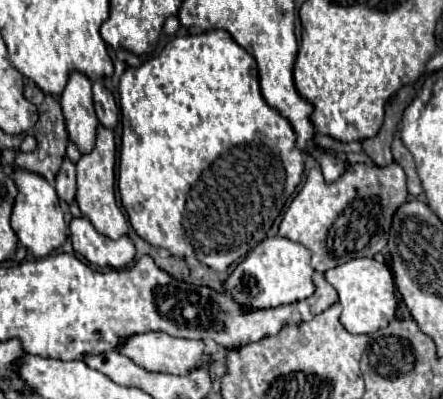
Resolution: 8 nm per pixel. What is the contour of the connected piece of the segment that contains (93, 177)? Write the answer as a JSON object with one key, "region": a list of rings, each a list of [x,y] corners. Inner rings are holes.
{"region":[[[98,125],[94,149],[90,153],[84,153],[80,157],[80,161],[76,163],[76,171],[78,171],[76,201],[80,205],[80,211],[94,223],[94,227],[98,227],[98,231],[102,231],[102,235],[106,235],[110,239],[118,239],[118,235],[128,233],[128,223],[126,223],[120,207],[116,205],[116,197],[114,197],[114,163],[116,163],[114,153],[116,153],[114,133],[108,127]]]}

